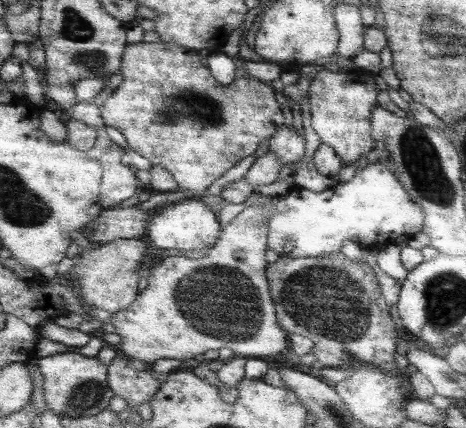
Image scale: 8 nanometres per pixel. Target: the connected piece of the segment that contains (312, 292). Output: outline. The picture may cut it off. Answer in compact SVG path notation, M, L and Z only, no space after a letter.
M333 253L317 259L291 259L289 255L283 255L277 263L269 265L269 273L267 273L273 301L277 303L277 315L281 319L281 327L291 337L305 335L313 339L315 349L311 351L311 355L315 355L315 359L325 367L347 369L353 365L367 365L381 369L383 373L405 375L393 365L393 351L397 347L395 341L399 337L395 333L391 317L387 317L387 307L383 303L377 277L369 267L371 263L353 263L345 259L341 253Z

